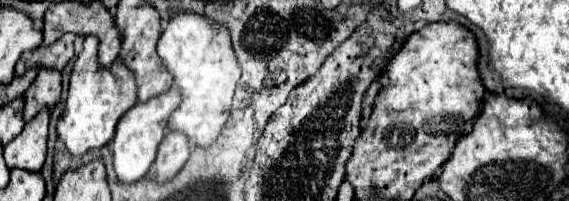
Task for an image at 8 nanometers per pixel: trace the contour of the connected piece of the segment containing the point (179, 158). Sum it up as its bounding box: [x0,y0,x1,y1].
[151,130,191,182]

